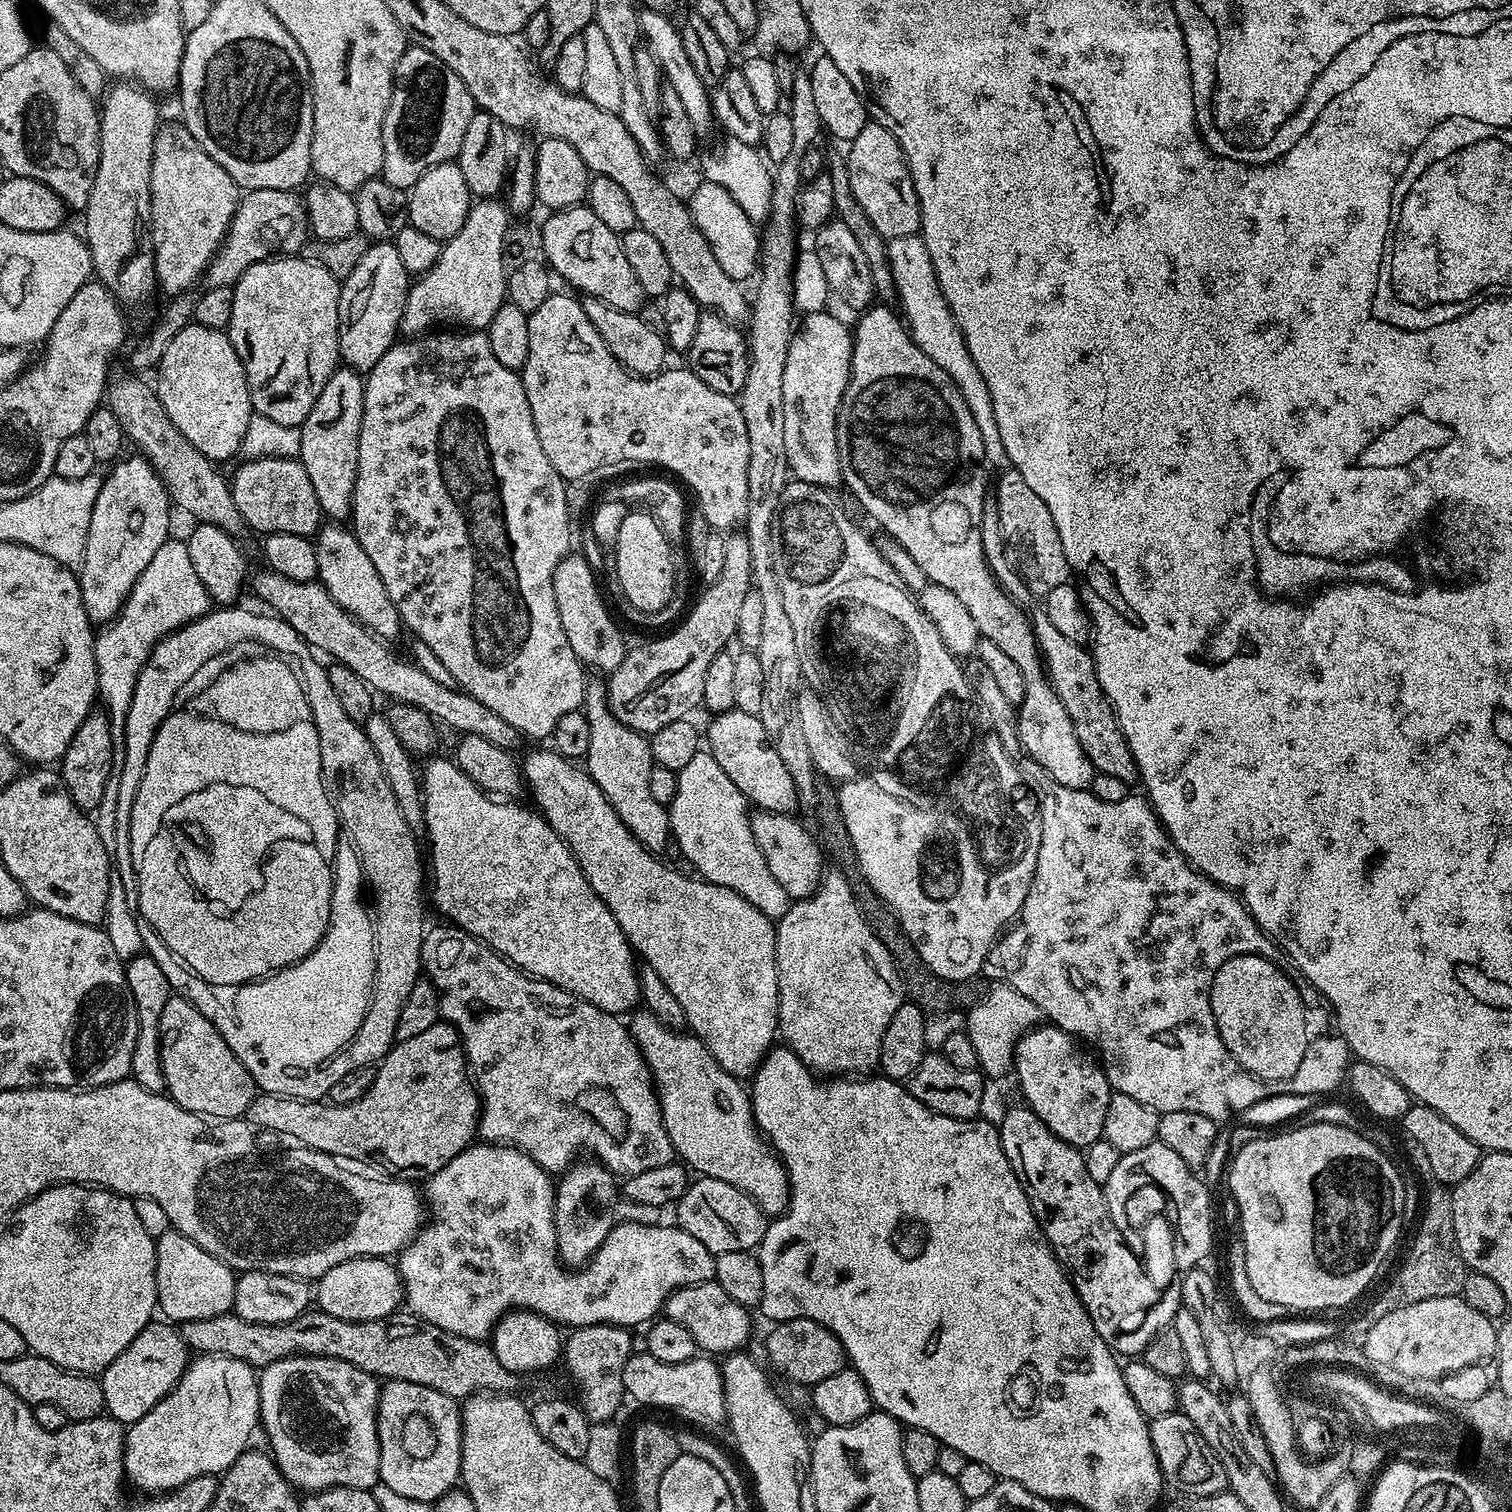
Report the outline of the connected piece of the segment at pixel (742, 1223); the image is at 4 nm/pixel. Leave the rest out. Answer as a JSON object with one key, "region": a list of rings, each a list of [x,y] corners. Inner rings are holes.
{"region":[[[700,1176],[689,1183],[686,1194],[674,1205],[675,1223],[686,1234],[698,1238],[706,1250],[716,1256],[727,1252],[752,1252],[759,1249],[770,1223],[758,1205],[742,1190],[730,1186],[730,1182],[718,1182],[718,1178]]]}

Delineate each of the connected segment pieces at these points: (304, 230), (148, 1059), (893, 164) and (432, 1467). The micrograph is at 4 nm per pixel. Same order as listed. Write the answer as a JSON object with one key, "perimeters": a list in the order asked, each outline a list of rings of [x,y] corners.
{"perimeters":[[[[253,188],[241,195],[228,233],[224,235],[220,248],[208,263],[207,287],[235,285],[240,275],[260,260],[271,260],[281,254],[299,253],[309,243],[308,210],[304,207],[303,199],[296,195],[295,191],[283,192],[269,188]]],[[[147,954],[135,956],[134,959],[127,961],[124,973],[138,1014],[138,1038],[134,1042],[131,1079],[136,1080],[138,1086],[151,1092],[164,1092],[166,1074],[162,1068],[160,1053],[160,1019],[166,1002],[174,994],[172,987],[170,982],[166,982],[166,974],[162,974],[162,966],[158,966],[158,962],[154,962],[154,958],[150,958]]],[[[870,122],[847,145],[846,163],[850,190],[866,212],[874,230],[885,241],[894,238],[906,238],[917,235],[920,231],[920,199],[914,190],[912,175],[904,160],[904,151],[898,146],[894,134],[882,125]]],[[[406,1380],[387,1381],[380,1389],[376,1425],[380,1443],[380,1483],[418,1502],[432,1504],[453,1491],[462,1462],[461,1405],[430,1386]]]]}

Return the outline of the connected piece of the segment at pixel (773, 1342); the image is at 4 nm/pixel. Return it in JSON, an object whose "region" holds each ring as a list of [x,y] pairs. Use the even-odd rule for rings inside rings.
{"region":[[[794,1318],[782,1320],[768,1336],[764,1348],[768,1351],[768,1360],[788,1380],[796,1384],[811,1386],[822,1382],[822,1378],[830,1378],[830,1374],[838,1374],[838,1370],[846,1367],[846,1357],[842,1342],[826,1326],[814,1322],[810,1318]]]}

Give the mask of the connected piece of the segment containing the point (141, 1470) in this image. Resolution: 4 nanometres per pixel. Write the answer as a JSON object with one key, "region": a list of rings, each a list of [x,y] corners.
{"region":[[[197,1355],[189,1359],[188,1369],[172,1387],[172,1392],[138,1422],[127,1429],[124,1437],[124,1475],[127,1483],[141,1488],[144,1494],[173,1492],[199,1476],[216,1476],[249,1447],[248,1439],[260,1424],[260,1382],[257,1369],[238,1358]]]}

